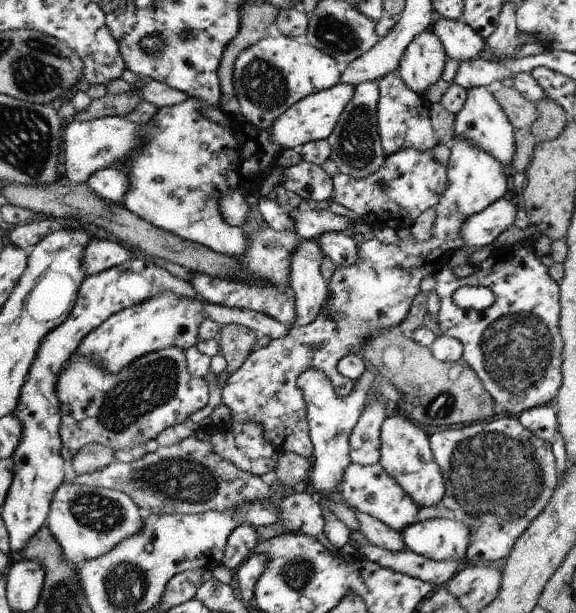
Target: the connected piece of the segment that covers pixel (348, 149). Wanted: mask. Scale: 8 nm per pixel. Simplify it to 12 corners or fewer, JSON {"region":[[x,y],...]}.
{"region":[[379,80],[355,87],[333,135],[340,173],[374,174],[387,158],[377,126]]}

